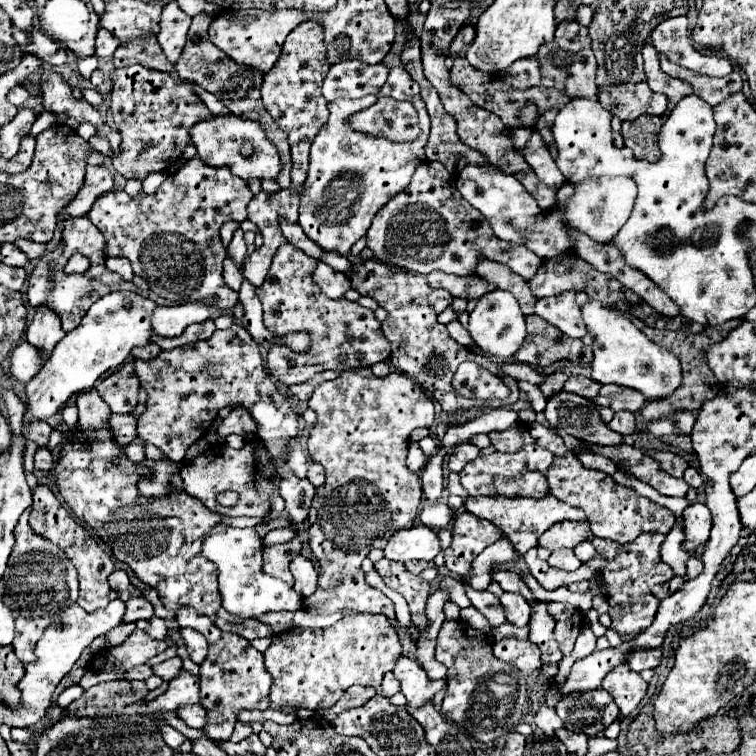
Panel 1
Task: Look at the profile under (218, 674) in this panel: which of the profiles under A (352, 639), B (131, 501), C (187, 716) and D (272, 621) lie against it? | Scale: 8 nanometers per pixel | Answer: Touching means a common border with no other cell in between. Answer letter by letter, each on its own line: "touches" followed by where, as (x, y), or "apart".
A: touches (272, 680)
B: touches (196, 613)
C: touches (207, 713)
D: apart

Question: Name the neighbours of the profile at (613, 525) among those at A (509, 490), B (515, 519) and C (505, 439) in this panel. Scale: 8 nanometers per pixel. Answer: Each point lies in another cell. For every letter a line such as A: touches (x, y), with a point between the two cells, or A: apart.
A: touches (548, 483)
B: touches (569, 504)
C: touches (530, 434)

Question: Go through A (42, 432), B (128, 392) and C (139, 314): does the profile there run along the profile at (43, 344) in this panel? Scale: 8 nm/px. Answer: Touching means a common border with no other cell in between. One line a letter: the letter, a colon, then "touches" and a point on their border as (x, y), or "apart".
A: apart
B: apart
C: touches (56, 344)

